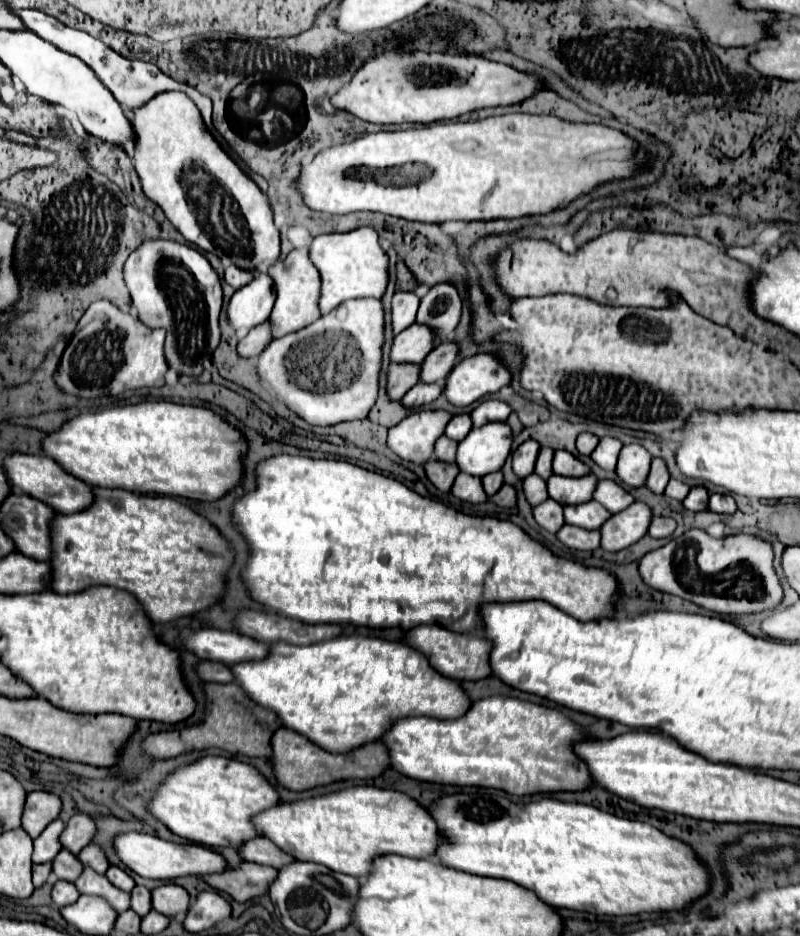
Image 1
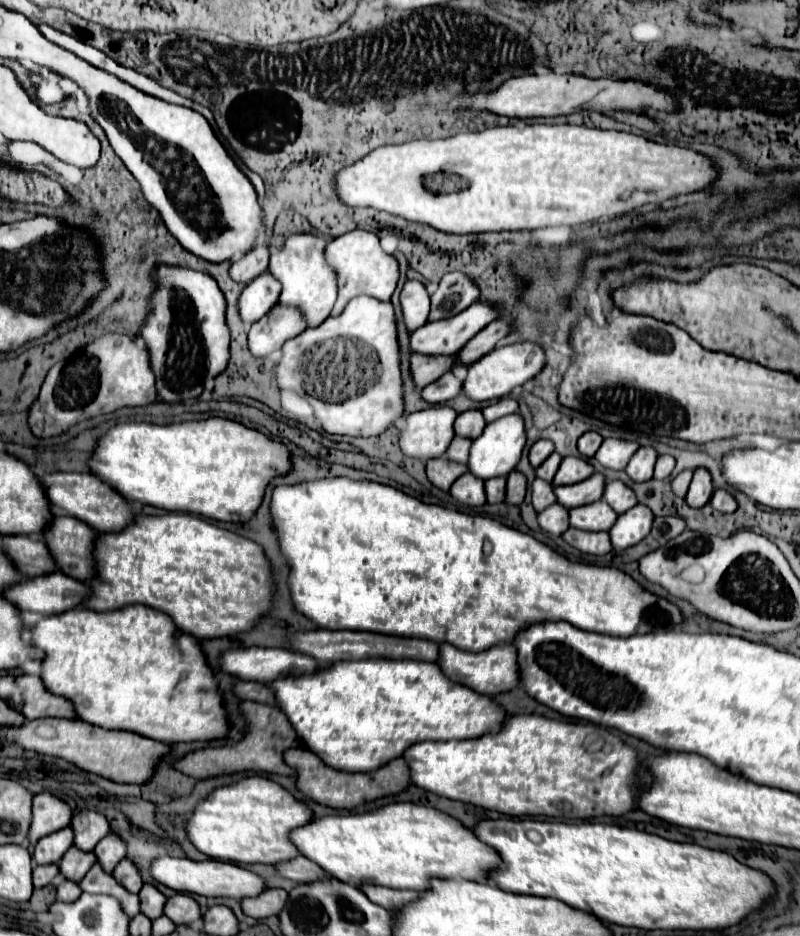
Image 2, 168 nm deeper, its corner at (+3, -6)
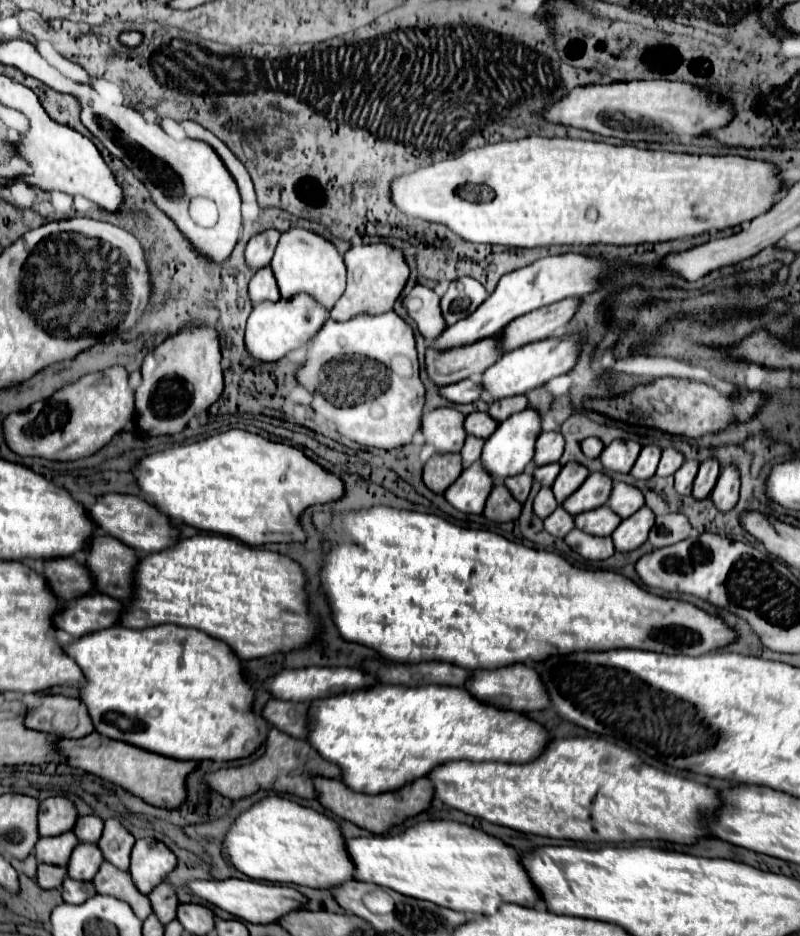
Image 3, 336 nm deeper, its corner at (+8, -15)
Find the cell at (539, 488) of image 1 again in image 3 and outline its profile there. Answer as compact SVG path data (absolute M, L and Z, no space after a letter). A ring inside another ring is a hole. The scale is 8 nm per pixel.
M543 487L543 489L537 493L537 497L535 497L533 509L535 509L535 513L537 513L541 519L545 519L547 515L551 515L551 513L557 509L557 505L559 505L559 503L555 501L551 487L549 487L549 489Z

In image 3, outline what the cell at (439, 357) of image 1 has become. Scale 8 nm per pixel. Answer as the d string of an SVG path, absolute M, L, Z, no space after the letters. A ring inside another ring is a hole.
M569 297L559 303L521 315L519 319L513 319L505 327L507 331L503 333L503 349L509 351L539 341L543 337L551 337L555 331L563 329L571 321L579 305L581 305L579 297Z

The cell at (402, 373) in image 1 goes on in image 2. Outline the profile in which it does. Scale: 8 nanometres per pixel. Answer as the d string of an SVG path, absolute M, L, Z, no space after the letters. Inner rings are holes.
M412 354L410 356L410 372L416 388L424 388L436 378L440 378L444 372L450 370L452 366L452 356L422 356L422 354Z

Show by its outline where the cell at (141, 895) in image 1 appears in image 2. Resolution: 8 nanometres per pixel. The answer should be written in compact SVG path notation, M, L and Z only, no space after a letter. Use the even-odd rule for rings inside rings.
M152 884L142 886L142 890L138 892L138 898L140 898L140 912L142 914L146 914L150 920L162 916L162 906L164 906L166 898Z

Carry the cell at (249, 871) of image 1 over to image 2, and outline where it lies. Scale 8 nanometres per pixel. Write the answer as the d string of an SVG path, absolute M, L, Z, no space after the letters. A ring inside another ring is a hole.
M268 888L264 892L260 892L258 896L252 896L252 898L242 898L240 900L240 906L242 906L242 912L246 916L252 916L252 918L266 918L266 916L272 916L272 914L278 914L280 908L284 906L288 898L288 892L282 890L282 888Z

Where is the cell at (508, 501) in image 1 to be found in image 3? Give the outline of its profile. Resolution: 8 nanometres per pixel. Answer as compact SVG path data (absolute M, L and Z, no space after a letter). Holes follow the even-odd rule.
M521 473L521 475L515 475L515 477L507 477L505 485L509 487L509 491L513 493L515 499L525 503L525 499L531 491L531 485L533 485L533 475L531 473Z

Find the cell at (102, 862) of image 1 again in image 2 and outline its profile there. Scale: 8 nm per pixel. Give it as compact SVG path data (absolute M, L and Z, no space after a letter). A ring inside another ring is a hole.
M108 834L96 844L94 854L98 864L104 868L104 872L112 872L114 866L126 856L126 846L116 834Z

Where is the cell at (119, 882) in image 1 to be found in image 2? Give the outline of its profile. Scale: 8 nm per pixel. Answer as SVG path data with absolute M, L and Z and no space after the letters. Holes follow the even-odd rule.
M122 858L122 860L116 864L112 876L116 878L116 882L120 882L120 884L122 884L128 892L132 892L132 894L138 894L140 888L142 888L140 874L138 874L136 866L134 866L128 858Z

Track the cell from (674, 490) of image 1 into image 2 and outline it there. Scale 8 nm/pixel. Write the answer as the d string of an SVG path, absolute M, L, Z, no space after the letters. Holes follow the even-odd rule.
M684 470L684 472L680 472L680 474L672 480L672 492L674 492L678 498L684 498L686 492L688 492L690 480L692 480L692 470Z

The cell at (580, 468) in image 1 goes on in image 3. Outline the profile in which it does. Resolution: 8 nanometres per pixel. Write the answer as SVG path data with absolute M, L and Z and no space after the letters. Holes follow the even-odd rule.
M567 463L561 469L559 477L555 479L555 483L551 487L553 493L555 493L557 503L563 503L571 493L575 493L587 477L589 477L589 471L587 471L585 465L581 465L581 463Z

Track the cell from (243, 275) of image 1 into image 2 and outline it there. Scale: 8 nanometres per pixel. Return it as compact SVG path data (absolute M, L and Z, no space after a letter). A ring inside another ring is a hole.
M258 244L252 252L244 254L240 260L232 262L230 266L230 278L240 284L240 288L246 288L248 282L252 282L258 274L264 274L268 268L270 252L266 244Z

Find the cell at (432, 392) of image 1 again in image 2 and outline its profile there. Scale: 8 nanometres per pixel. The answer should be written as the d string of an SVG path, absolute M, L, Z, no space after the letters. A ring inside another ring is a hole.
M446 372L436 382L428 384L420 394L422 394L422 400L426 400L430 404L444 404L444 402L456 398L460 394L460 390L462 390L462 382L452 372Z

